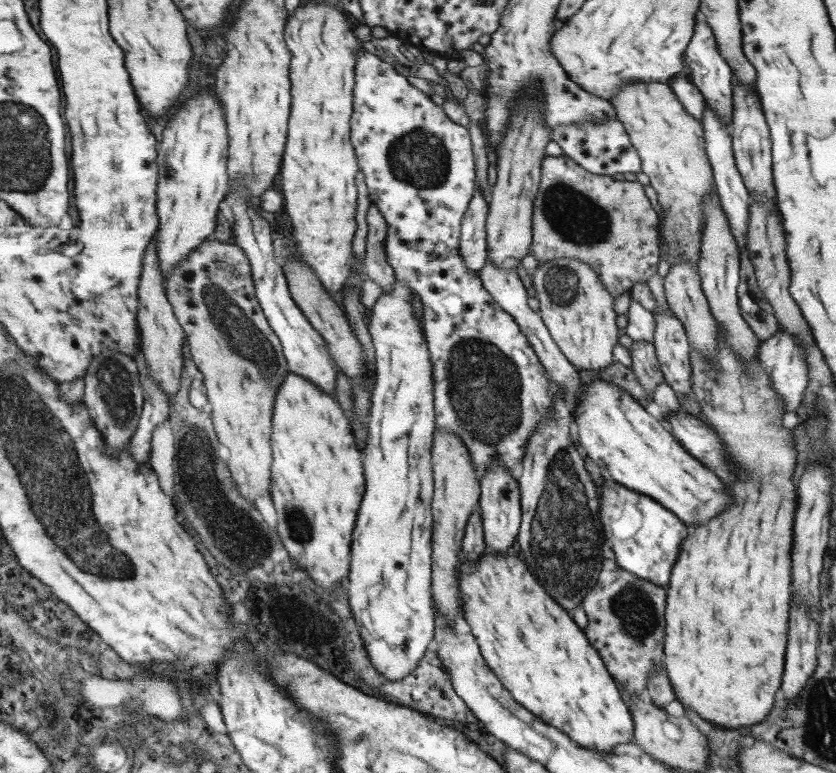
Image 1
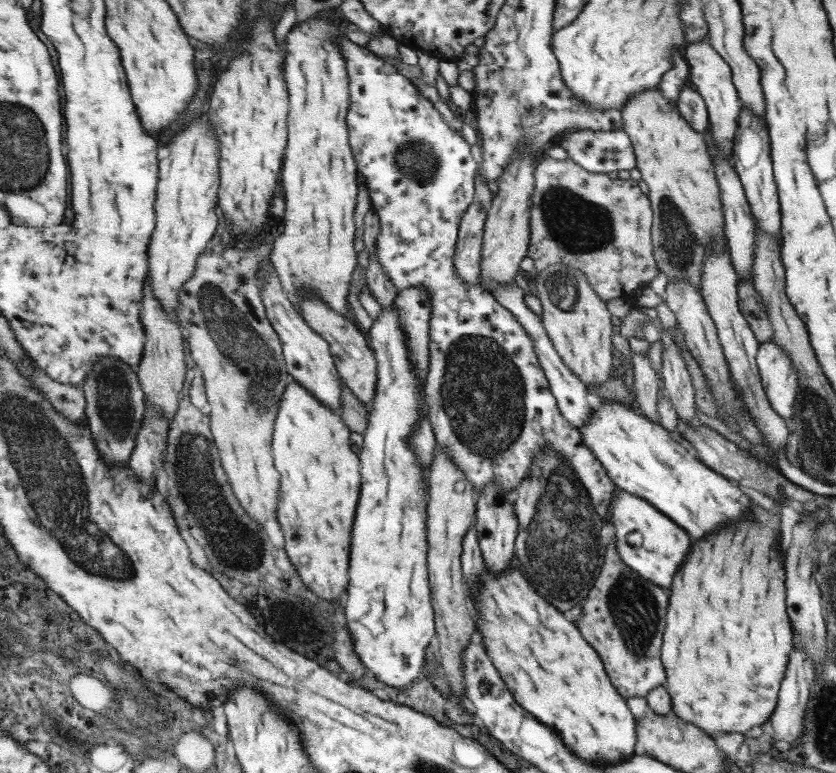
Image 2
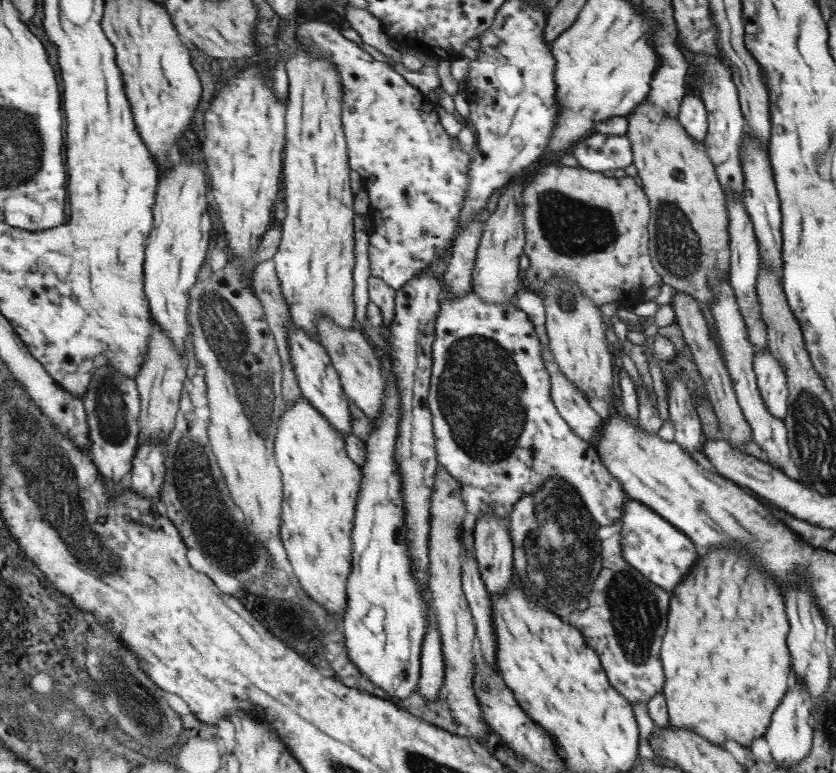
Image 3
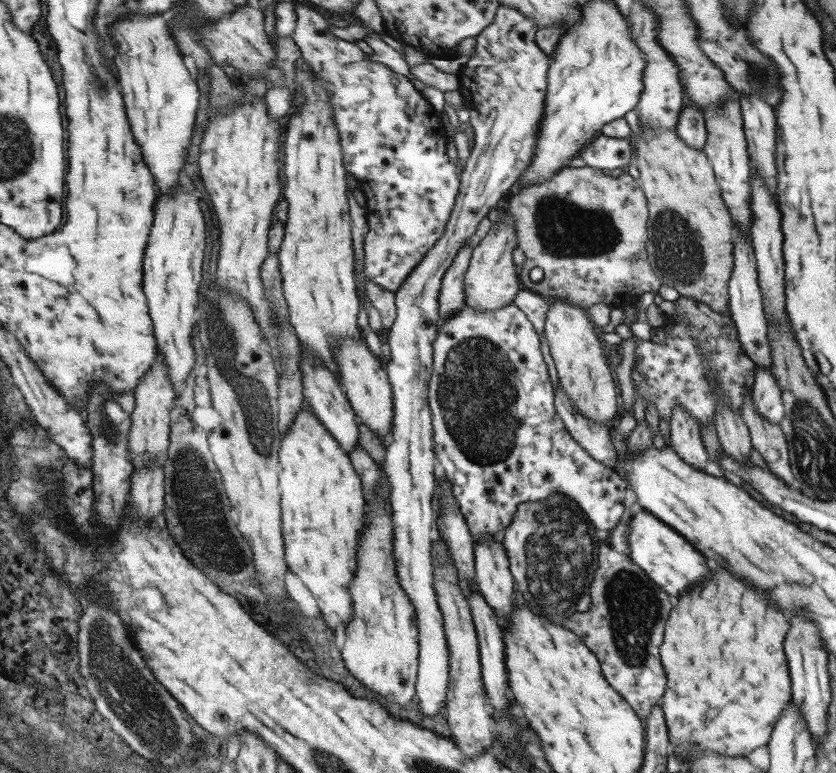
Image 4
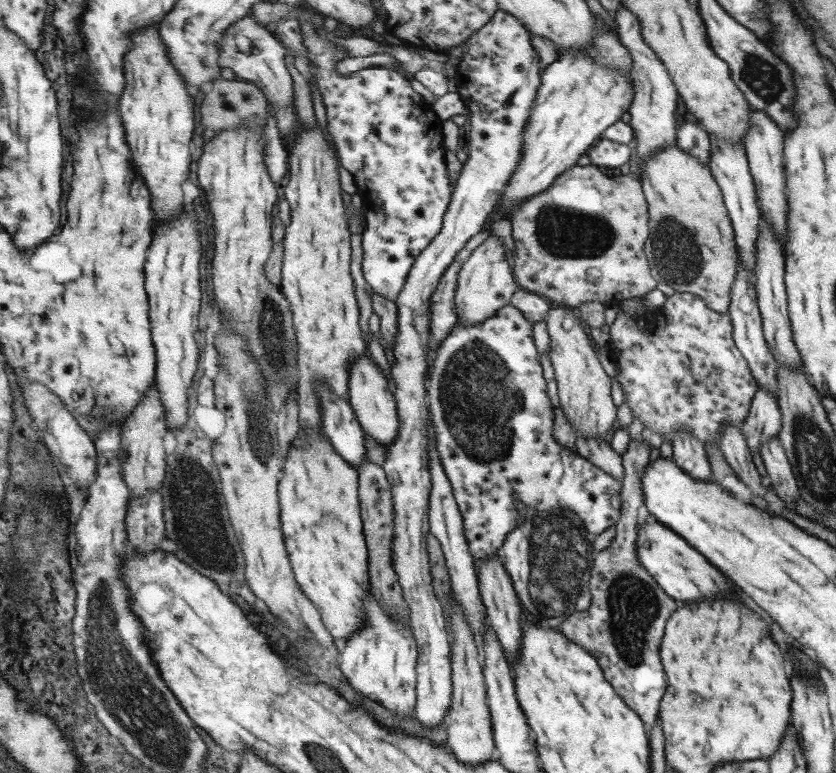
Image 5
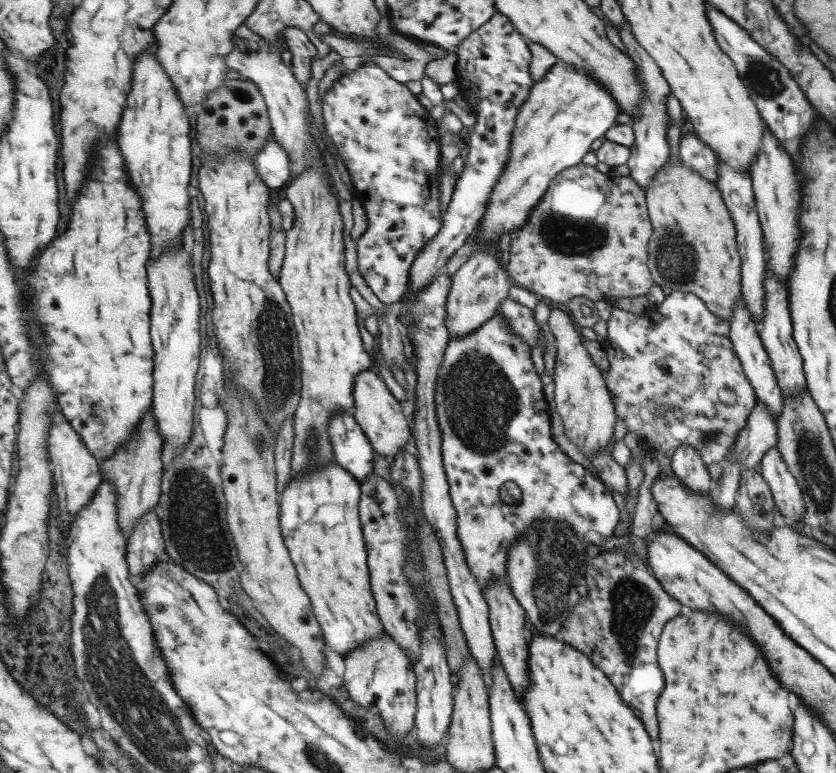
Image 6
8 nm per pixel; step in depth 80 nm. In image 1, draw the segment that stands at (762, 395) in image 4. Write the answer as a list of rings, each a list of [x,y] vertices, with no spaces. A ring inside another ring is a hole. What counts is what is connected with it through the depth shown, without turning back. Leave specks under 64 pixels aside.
[[[778,329],[773,336],[767,338],[764,342],[760,342],[758,361],[761,362],[765,375],[769,375],[770,386],[772,386],[776,396],[781,398],[784,410],[796,413],[808,381],[807,362],[804,361],[802,348],[797,344],[797,339],[793,335]]]

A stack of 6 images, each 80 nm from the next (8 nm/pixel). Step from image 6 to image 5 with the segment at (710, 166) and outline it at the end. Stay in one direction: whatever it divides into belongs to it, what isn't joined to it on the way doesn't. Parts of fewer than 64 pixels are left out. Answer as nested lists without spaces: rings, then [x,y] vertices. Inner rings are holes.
[[[680,120],[675,143],[677,147],[687,154],[691,154],[699,162],[708,165],[710,138],[698,125],[697,120]]]

